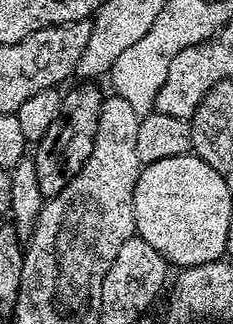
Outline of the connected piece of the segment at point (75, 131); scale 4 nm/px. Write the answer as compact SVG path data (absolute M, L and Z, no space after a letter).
M79 83L76 89L66 90L63 93L61 111L57 119L45 131L43 138L33 149L33 160L37 167L37 184L41 187L41 195L46 199L56 197L85 167L89 155L93 151L93 143L97 135L97 123L101 107L105 100L105 93L98 89L95 83Z

